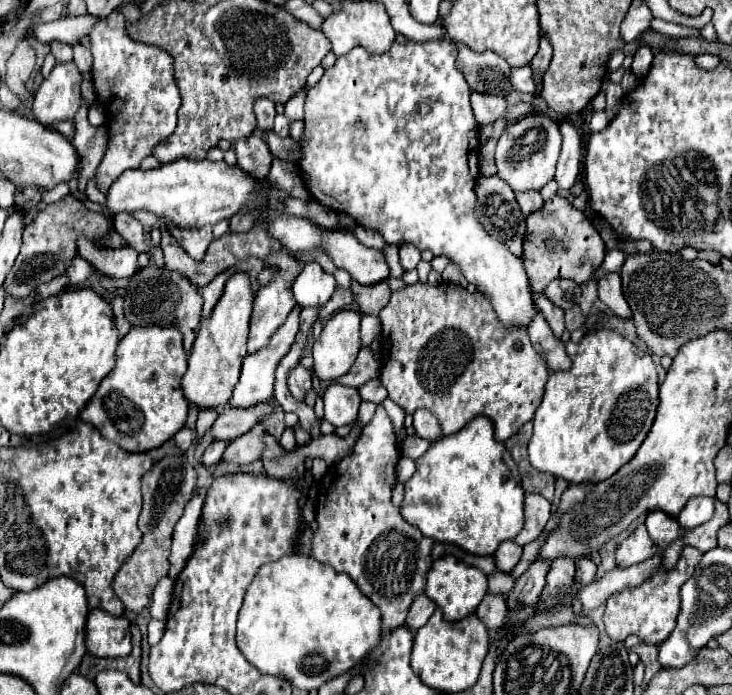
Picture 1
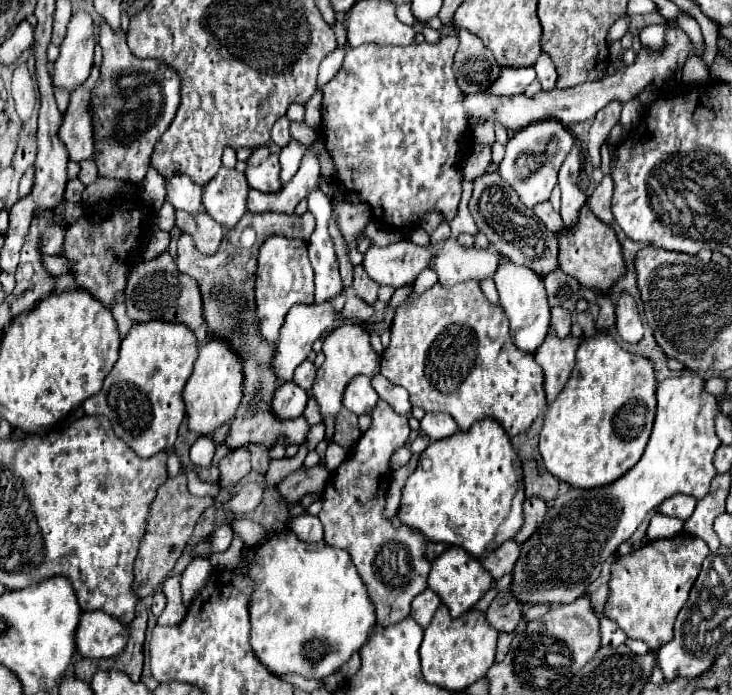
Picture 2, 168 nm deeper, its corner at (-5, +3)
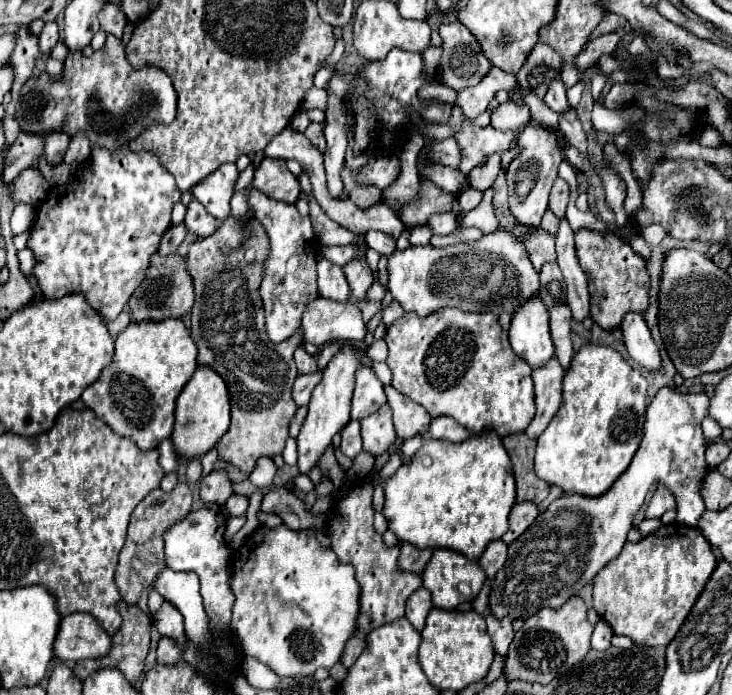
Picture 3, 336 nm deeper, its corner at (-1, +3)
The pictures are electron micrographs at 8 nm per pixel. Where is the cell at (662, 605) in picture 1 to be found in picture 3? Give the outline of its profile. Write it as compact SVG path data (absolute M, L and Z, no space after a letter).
M683 523L663 525L655 533L643 537L639 543L625 543L619 557L609 561L593 579L593 609L599 613L603 621L607 621L615 635L627 635L637 645L647 647L667 647L667 643L679 631L683 617L691 611L695 603L695 595L703 591L703 583L707 583L711 571L715 569L715 555L707 539L703 539L697 527L687 527Z

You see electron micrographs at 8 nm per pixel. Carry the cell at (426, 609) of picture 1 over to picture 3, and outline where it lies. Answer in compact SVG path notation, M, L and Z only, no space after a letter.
M419 587L409 599L407 599L407 613L405 617L409 619L409 623L421 631L425 627L425 619L427 613L431 611L433 603L431 603L431 593L425 587Z

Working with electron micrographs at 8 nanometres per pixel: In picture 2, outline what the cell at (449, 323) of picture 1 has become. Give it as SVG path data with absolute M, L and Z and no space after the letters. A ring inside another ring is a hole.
M437 283L413 305L399 305L391 343L381 355L381 373L409 391L413 407L449 413L463 431L481 419L495 419L515 437L547 409L539 363L511 343L505 311L489 303L475 283L449 289ZM451 325L457 325L459 333L449 331Z

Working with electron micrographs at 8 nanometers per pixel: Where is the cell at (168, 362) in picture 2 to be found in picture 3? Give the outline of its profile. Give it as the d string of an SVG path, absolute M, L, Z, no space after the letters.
M181 319L131 323L115 341L113 363L101 371L101 377L91 387L85 389L81 399L117 435L131 439L141 451L149 451L155 449L163 439L171 437L175 399L181 393L183 385L191 379L195 369L197 369L197 347Z

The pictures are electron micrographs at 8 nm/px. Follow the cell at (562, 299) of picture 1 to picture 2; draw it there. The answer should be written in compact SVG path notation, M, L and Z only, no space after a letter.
M553 271L549 275L543 277L545 281L545 289L547 289L547 295L549 295L549 305L555 307L565 307L569 311L575 309L575 303L579 299L579 281L563 271Z

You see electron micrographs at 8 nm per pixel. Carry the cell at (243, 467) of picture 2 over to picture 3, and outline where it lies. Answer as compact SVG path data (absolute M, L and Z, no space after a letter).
M211 471L201 481L201 499L205 503L223 505L233 495L233 481L227 477L227 471Z

